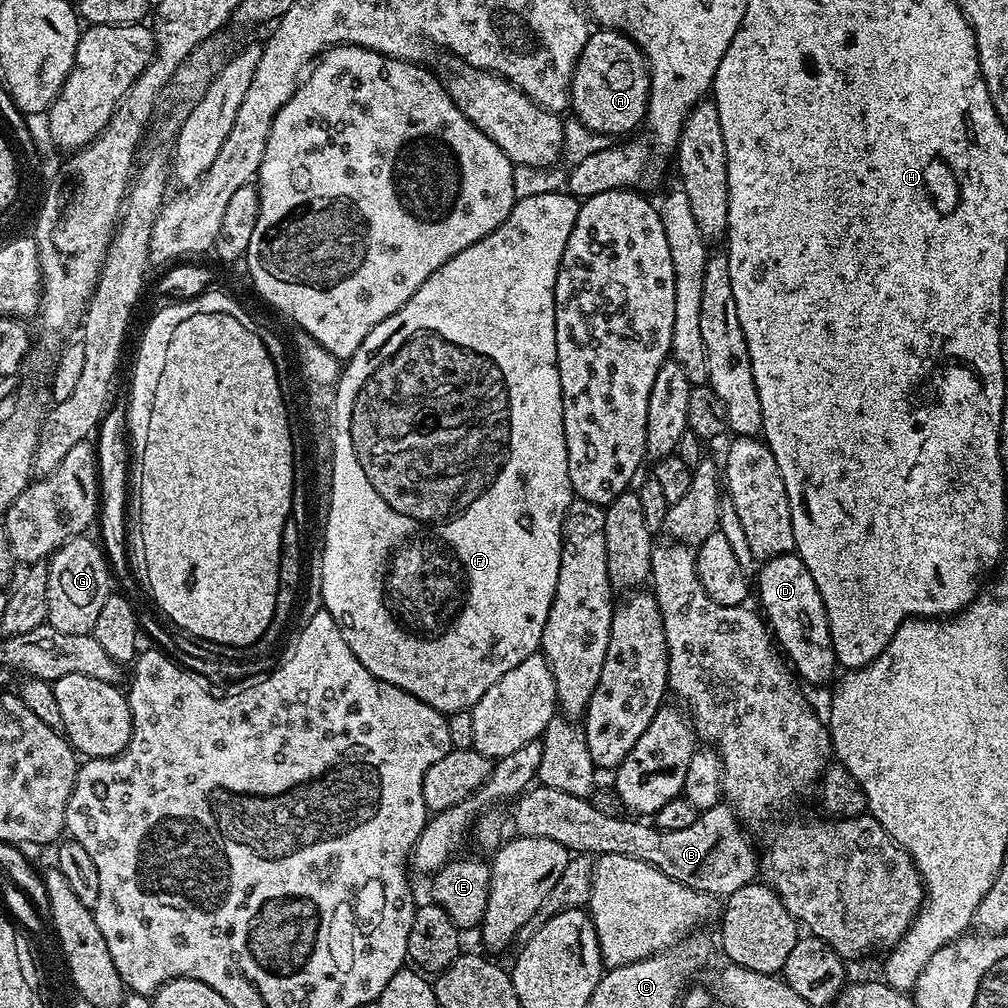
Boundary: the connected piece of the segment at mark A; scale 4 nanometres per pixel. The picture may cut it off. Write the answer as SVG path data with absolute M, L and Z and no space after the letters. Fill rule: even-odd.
M600 28L589 35L586 46L578 54L572 85L568 88L570 112L580 119L582 127L600 136L624 138L645 123L649 86L648 61L639 46L612 28Z

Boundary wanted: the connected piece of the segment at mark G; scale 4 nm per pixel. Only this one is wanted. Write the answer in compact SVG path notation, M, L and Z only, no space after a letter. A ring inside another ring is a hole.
M82 535L67 540L47 561L49 588L45 596L48 599L46 622L54 631L62 634L90 634L110 594L110 565L104 555L104 549L95 539L88 539L87 535Z

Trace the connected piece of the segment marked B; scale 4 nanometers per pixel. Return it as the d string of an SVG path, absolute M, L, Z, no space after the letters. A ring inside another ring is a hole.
M543 786L529 787L513 803L517 803L512 808L512 824L516 827L515 835L550 838L567 848L572 854L599 854L600 856L622 854L626 858L638 858L642 862L662 870L662 874L713 898L726 898L730 894L734 894L734 890L751 884L757 879L757 849L752 849L753 841L746 835L735 812L728 807L727 803L721 802L712 808L703 809L697 815L696 820L690 822L690 826L686 826L682 830L666 830L664 832L640 818L629 818L627 815L624 815L625 817L611 816L610 813L595 808L591 802L591 799L576 797L574 794L568 794L560 789Z

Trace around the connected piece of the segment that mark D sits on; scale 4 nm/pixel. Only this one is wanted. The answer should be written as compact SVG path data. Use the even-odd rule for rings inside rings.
M795 554L775 556L773 560L759 565L754 588L760 591L759 607L763 619L795 675L803 683L804 680L808 684L826 683L838 672L838 665L834 642L830 638L826 606L822 602L822 594L818 594L818 586L814 586L814 578L810 578L810 570L806 570L806 562Z

